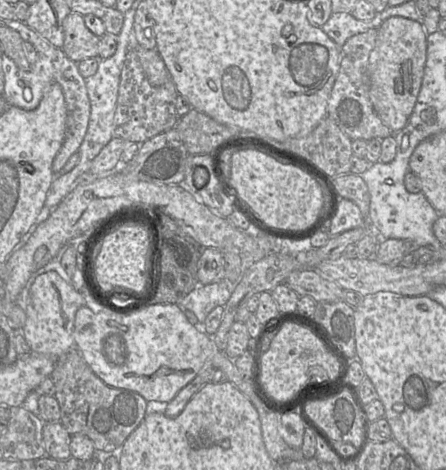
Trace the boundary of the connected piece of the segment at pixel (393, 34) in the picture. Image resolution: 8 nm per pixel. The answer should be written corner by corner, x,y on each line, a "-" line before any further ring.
392,16
377,28
375,46
369,55
369,97
380,119
397,133
408,123
421,88
427,52
423,23

